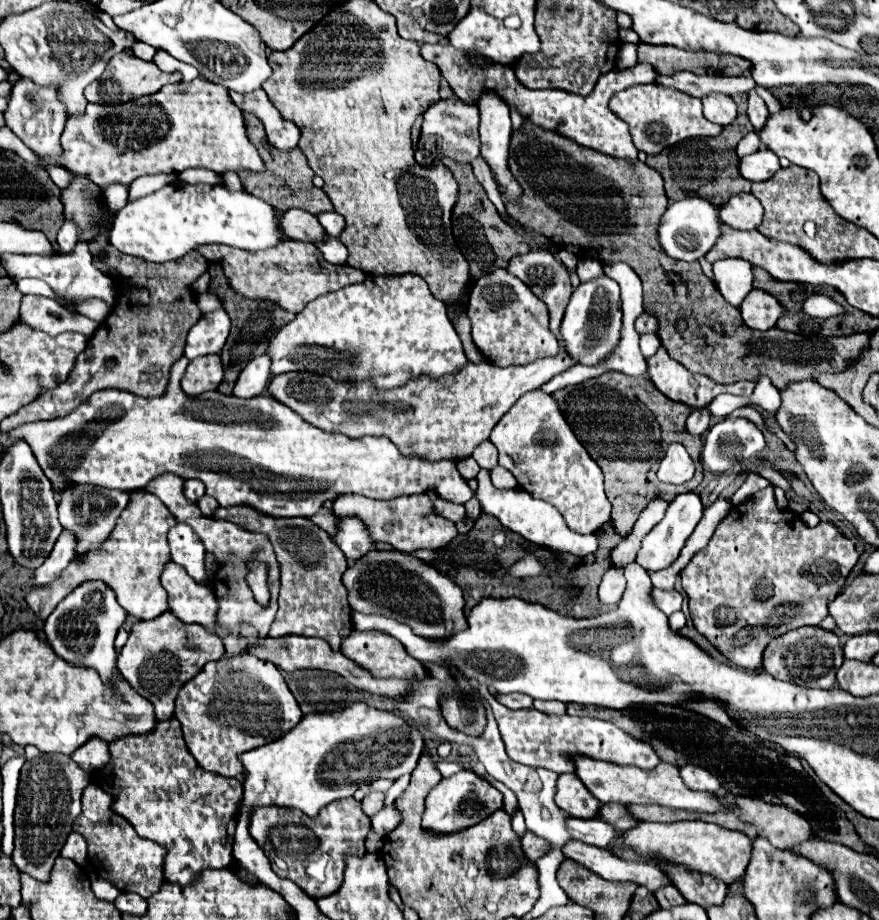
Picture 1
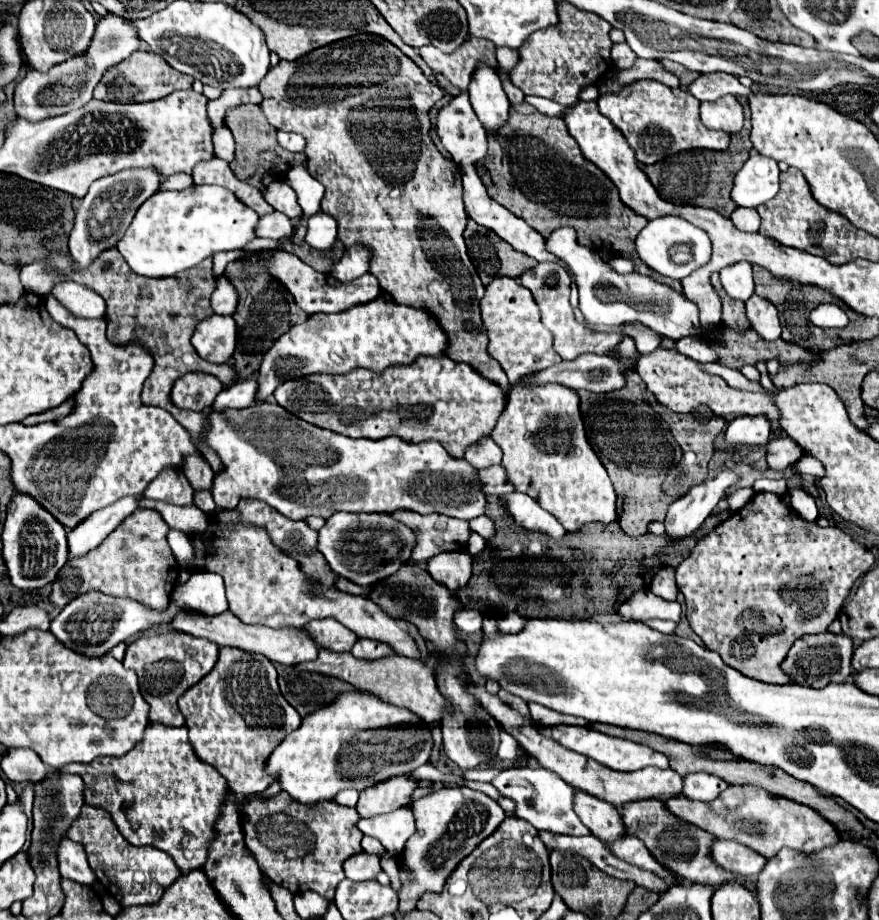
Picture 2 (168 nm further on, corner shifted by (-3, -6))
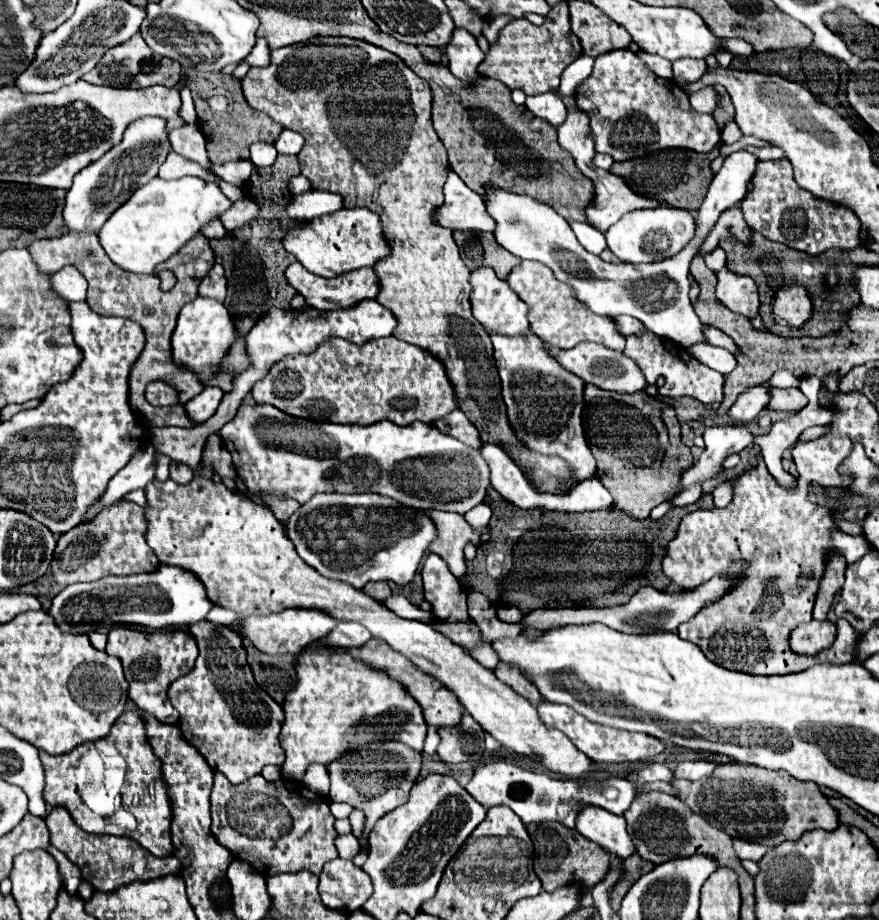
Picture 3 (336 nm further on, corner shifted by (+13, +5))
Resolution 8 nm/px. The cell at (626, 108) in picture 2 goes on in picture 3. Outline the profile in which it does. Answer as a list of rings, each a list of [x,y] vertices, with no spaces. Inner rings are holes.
[[[616,49],[616,51],[608,51],[604,55],[600,55],[594,63],[594,71],[588,77],[586,83],[582,83],[578,87],[576,93],[576,105],[582,111],[592,111],[590,115],[590,127],[596,139],[596,151],[598,153],[608,153],[614,157],[614,161],[628,161],[628,159],[636,159],[642,157],[650,151],[658,151],[658,149],[694,149],[694,151],[702,151],[708,153],[712,151],[716,145],[720,145],[720,131],[718,125],[714,121],[712,115],[702,115],[696,113],[690,103],[688,103],[688,95],[676,87],[676,83],[666,81],[656,77],[632,51],[628,49]]]

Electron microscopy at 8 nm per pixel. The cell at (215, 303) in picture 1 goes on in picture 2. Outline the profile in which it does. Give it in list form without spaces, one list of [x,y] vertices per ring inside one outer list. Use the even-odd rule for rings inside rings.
[[[220,276],[216,282],[216,290],[212,294],[212,310],[216,314],[234,314],[236,310],[236,290],[226,276]]]

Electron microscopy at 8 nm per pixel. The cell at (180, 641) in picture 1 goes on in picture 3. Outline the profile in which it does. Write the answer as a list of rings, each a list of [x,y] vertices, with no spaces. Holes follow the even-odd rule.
[[[114,627],[108,633],[106,653],[116,655],[122,661],[124,675],[130,685],[130,699],[136,703],[136,707],[154,715],[162,723],[176,725],[178,715],[168,701],[166,687],[178,677],[192,671],[194,661],[198,657],[196,639],[180,629],[168,633],[140,633],[140,631],[130,631],[128,627]]]

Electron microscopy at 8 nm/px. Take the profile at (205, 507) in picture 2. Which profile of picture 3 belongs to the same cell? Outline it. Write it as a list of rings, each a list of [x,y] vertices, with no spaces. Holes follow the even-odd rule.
[[[176,463],[170,465],[170,479],[172,481],[176,481],[180,485],[188,485],[192,481],[192,477],[194,477],[194,471],[192,469],[188,469],[184,465],[176,465]]]

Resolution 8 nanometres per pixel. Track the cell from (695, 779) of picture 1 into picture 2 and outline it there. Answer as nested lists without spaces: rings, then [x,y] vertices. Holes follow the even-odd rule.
[[[688,774],[684,778],[684,790],[682,794],[690,800],[702,800],[702,802],[710,802],[712,798],[716,798],[728,784],[724,780],[720,780],[718,776],[712,774]]]

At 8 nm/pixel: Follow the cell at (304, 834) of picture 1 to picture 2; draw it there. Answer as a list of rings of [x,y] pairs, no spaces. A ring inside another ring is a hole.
[[[278,792],[276,796],[260,798],[260,796],[246,796],[244,798],[244,810],[242,810],[242,830],[248,850],[254,854],[262,874],[266,874],[272,882],[284,886],[292,894],[302,894],[306,890],[314,890],[320,896],[324,896],[328,902],[334,898],[338,882],[344,878],[344,860],[362,852],[360,840],[364,834],[356,828],[356,822],[360,820],[360,814],[356,808],[340,806],[336,802],[320,802],[320,806],[302,806],[296,802],[290,794]]]

